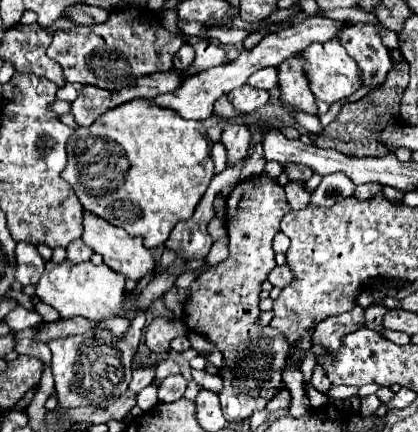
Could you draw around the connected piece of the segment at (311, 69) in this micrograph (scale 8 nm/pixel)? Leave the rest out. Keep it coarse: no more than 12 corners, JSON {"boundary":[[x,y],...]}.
{"boundary":[[340,41],[302,51],[318,101],[338,103],[360,89],[360,67]]}

